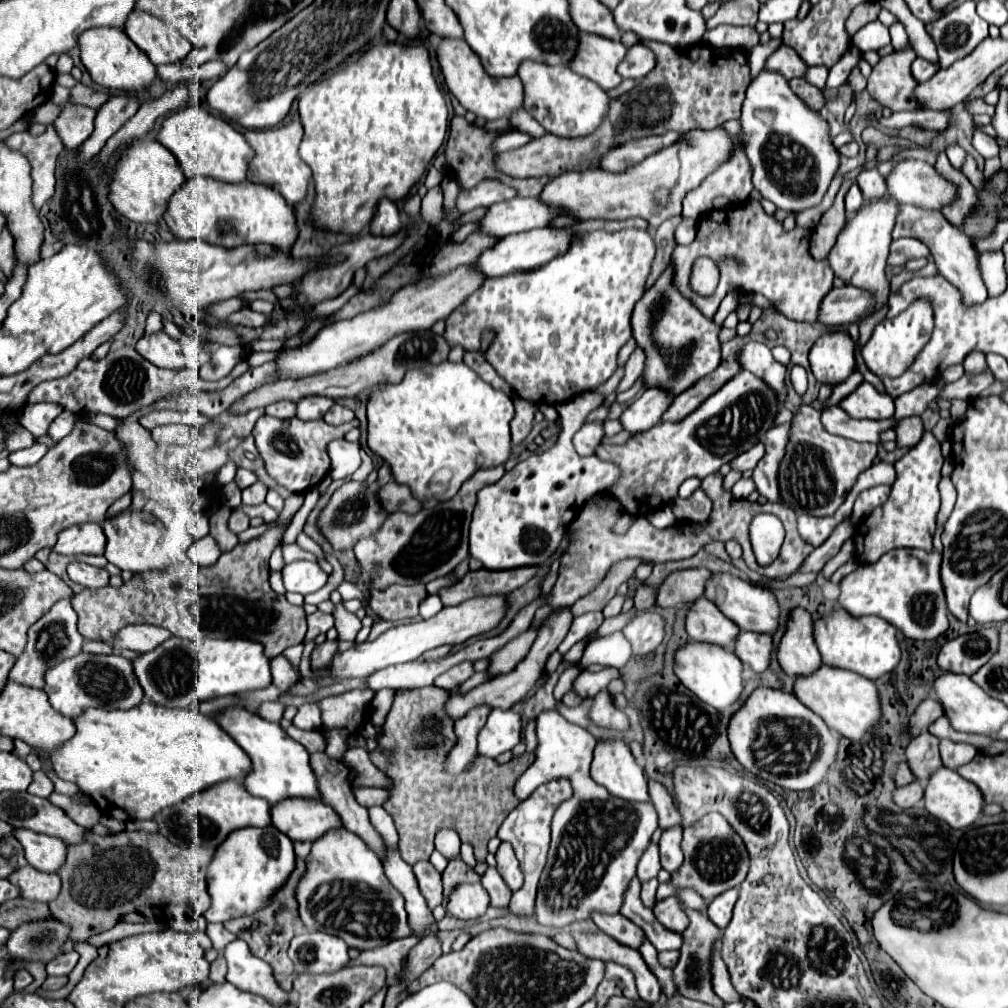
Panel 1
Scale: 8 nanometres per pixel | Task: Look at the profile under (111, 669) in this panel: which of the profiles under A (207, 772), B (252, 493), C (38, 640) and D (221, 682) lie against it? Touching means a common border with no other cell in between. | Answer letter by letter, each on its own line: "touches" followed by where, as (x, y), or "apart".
A: touches (109, 707)
B: apart
C: touches (55, 665)
D: touches (138, 679)

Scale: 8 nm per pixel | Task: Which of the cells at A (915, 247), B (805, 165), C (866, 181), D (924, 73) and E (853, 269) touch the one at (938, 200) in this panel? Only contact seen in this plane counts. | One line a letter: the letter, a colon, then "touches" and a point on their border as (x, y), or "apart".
A: apart
B: apart
C: touches (886, 186)
D: apart
E: touches (894, 197)

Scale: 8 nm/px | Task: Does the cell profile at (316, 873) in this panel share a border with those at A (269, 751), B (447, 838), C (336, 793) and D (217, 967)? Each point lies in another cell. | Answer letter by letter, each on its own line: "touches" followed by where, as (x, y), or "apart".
A: apart
B: apart
C: touches (363, 841)
D: apart

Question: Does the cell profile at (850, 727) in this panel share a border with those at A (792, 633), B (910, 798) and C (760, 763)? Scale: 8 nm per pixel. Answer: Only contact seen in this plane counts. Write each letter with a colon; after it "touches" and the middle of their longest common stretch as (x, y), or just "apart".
A: touches (808, 673)
B: apart
C: touches (817, 715)

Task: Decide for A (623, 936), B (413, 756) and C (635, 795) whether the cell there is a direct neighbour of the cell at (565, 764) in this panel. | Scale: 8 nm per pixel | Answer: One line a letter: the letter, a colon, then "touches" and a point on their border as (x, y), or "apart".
A: touches (603, 913)
B: touches (519, 777)
C: touches (605, 787)

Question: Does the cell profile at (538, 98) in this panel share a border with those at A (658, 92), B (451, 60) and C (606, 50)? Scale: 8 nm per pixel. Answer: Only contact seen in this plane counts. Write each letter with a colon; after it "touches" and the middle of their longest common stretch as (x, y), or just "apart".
A: touches (585, 134)
B: touches (523, 89)
C: touches (587, 78)

